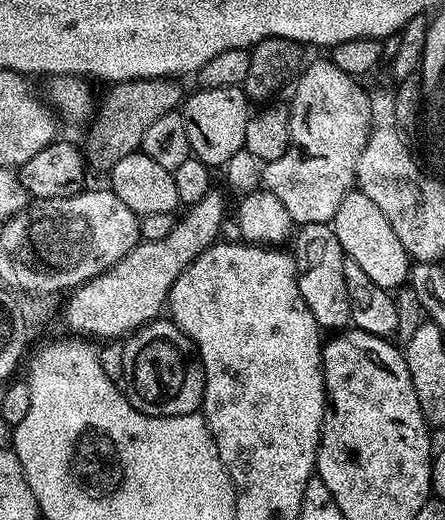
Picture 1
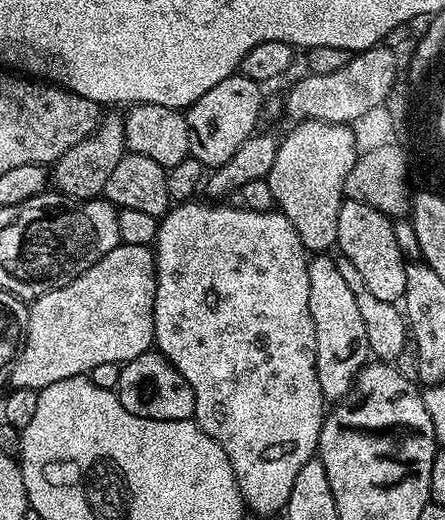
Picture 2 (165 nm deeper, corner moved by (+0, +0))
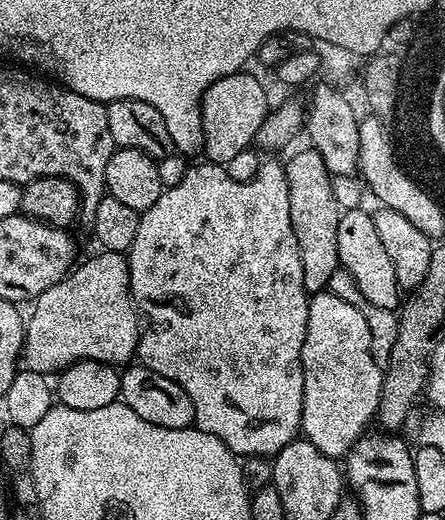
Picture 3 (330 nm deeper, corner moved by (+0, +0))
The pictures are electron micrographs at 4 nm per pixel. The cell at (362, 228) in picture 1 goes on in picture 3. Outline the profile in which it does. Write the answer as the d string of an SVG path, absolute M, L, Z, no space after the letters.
M357 206L341 211L340 221L338 222L338 258L340 259L340 267L350 270L350 275L354 277L354 282L358 282L358 290L362 290L362 295L366 297L366 302L374 302L374 306L382 306L383 308L399 309L402 304L402 289L398 286L398 278L394 275L394 266L390 262L390 258L386 255L386 249L382 246L382 241L378 239L378 230L372 221L372 212L366 210L363 212L363 207Z

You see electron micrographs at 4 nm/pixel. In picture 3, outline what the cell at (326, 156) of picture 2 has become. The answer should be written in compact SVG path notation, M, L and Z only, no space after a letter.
M315 150L300 152L284 164L290 198L290 222L294 226L294 238L298 238L298 250L302 258L302 278L309 294L325 291L334 270L340 267L338 258L338 222L341 208L334 202L333 175L326 162Z

